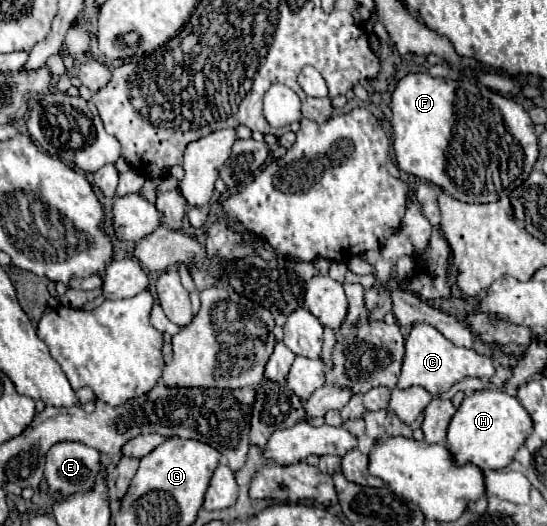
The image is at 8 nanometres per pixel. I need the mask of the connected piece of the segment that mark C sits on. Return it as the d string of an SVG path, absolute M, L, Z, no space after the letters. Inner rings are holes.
M418 323L412 327L406 339L406 353L402 361L398 389L410 389L418 385L418 387L424 387L432 395L440 395L466 377L486 377L488 379L492 375L494 375L494 363L488 355L478 355L472 349L456 347L432 325Z

